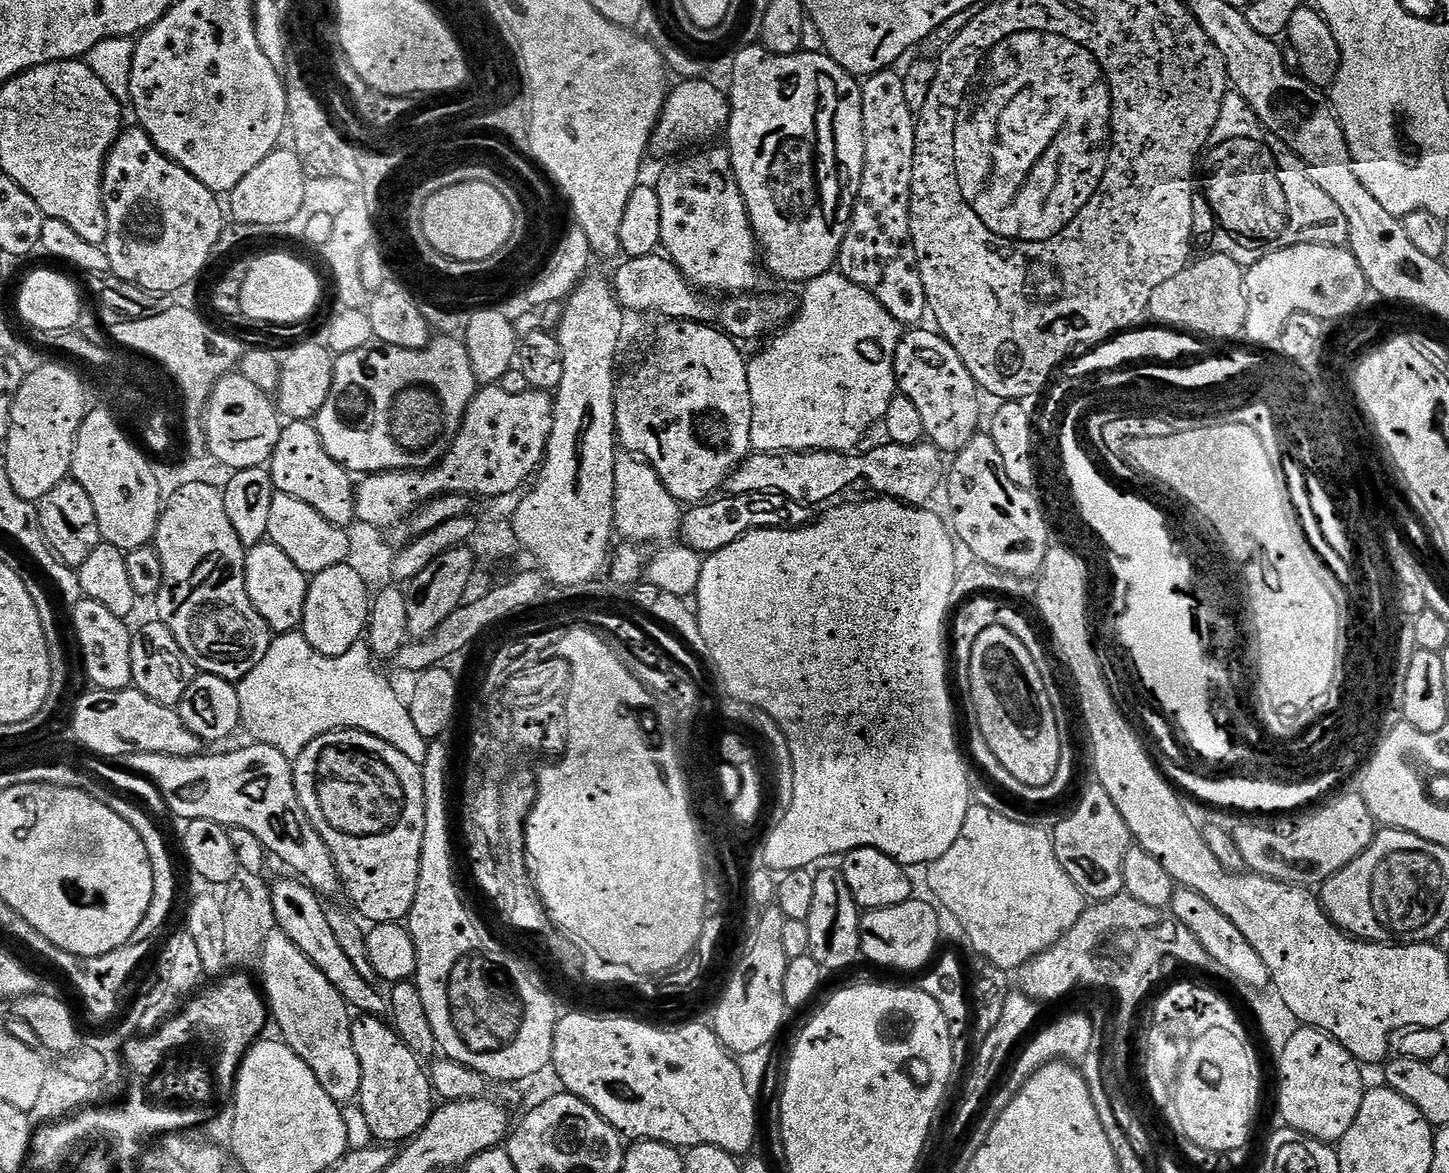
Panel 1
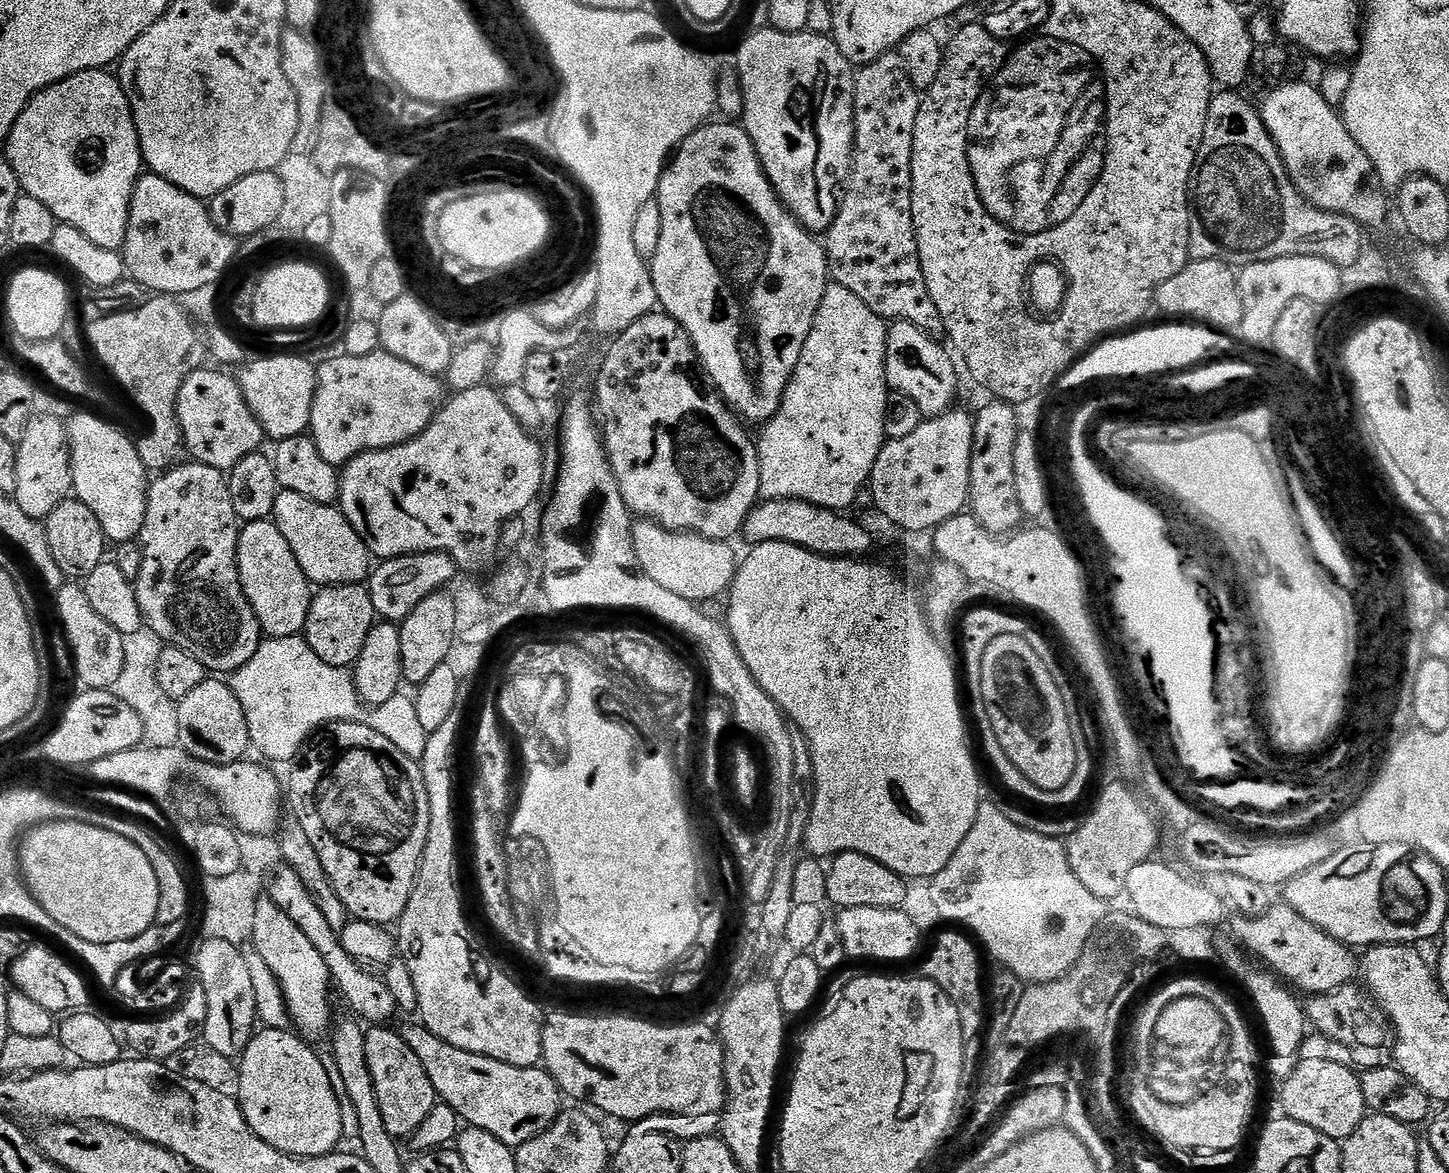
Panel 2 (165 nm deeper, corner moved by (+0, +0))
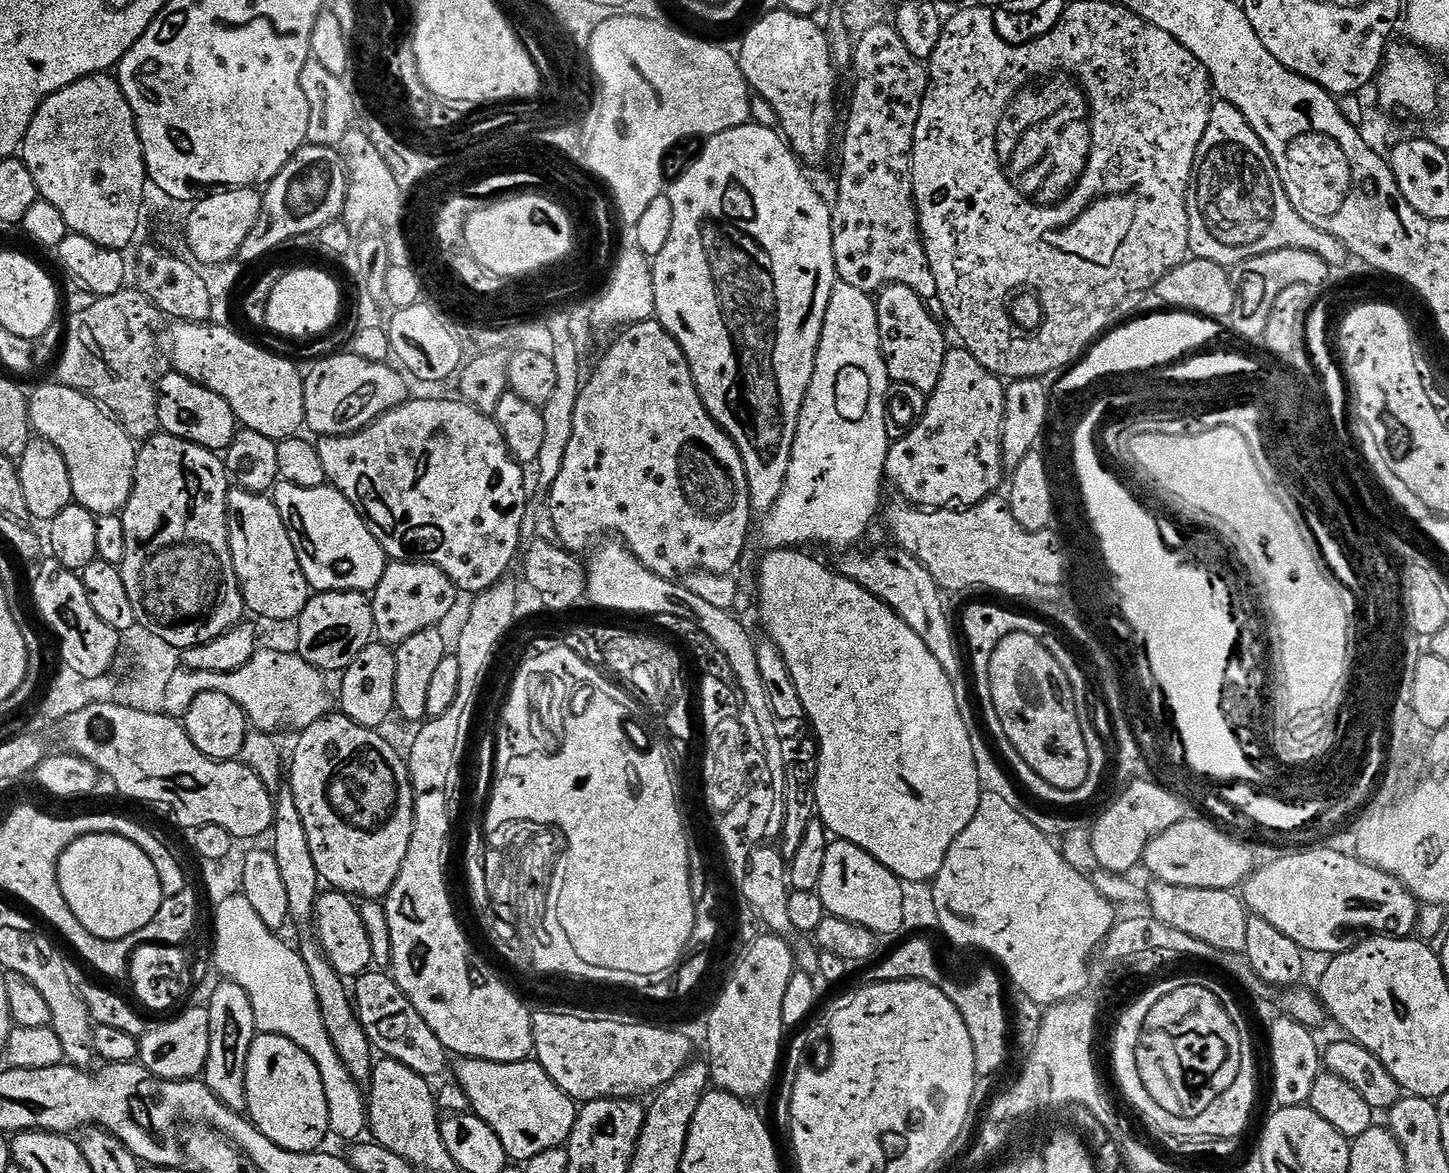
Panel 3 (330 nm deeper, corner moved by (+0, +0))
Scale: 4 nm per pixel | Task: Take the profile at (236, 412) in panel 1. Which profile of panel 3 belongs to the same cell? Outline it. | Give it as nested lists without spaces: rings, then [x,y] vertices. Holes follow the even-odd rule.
[[[168,370],[165,376],[163,373],[159,377],[156,397],[160,426],[167,435],[189,440],[217,454],[231,446],[238,431],[234,410],[230,410],[226,398],[214,394],[214,390],[210,390],[205,384],[195,384],[181,372]]]

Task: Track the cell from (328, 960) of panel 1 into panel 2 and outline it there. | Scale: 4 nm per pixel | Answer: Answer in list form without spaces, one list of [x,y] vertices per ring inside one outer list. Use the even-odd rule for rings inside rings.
[[[416,1024],[401,1027],[400,1037],[422,1064],[437,1099],[450,1106],[469,1127],[486,1130],[504,1145],[517,1148],[545,1132],[559,1116],[562,1093],[547,1069],[538,1066],[518,1068],[484,1055],[458,1050],[442,1042],[422,1024]]]

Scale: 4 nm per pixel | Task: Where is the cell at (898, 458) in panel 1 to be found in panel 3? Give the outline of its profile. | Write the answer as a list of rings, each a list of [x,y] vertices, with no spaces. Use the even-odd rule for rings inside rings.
[[[963,346],[949,347],[944,354],[942,362],[942,378],[938,378],[938,386],[928,396],[928,409],[924,412],[924,417],[920,419],[905,436],[895,441],[888,449],[888,457],[886,458],[886,466],[884,467],[884,475],[887,483],[897,488],[899,495],[907,500],[909,504],[915,504],[917,508],[927,508],[935,510],[938,508],[947,508],[949,506],[971,506],[981,504],[983,500],[990,496],[995,496],[1001,491],[1000,483],[1005,483],[1006,469],[1004,466],[1004,455],[1002,454],[1002,422],[1004,421],[1004,390],[1005,381],[999,376],[995,376],[990,370],[986,370],[986,366],[982,366],[982,362],[978,362],[978,358],[974,358],[974,354],[970,354],[968,349]]]

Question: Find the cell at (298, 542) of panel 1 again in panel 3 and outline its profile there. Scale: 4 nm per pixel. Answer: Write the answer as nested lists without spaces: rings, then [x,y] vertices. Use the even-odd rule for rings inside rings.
[[[280,480],[272,489],[272,501],[278,506],[278,514],[282,514],[282,522],[286,522],[286,530],[290,534],[290,542],[294,542],[294,554],[298,554],[298,562],[302,566],[302,574],[306,574],[309,589],[318,592],[375,592],[378,582],[382,582],[382,574],[390,563],[382,550],[378,538],[370,530],[368,521],[359,510],[336,488],[307,488],[294,486],[290,482]]]

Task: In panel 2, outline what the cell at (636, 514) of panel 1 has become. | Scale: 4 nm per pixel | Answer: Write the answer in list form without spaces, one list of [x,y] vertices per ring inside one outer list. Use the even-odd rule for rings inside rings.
[[[640,520],[633,525],[632,545],[640,569],[648,578],[653,579],[658,586],[665,587],[670,594],[677,594],[692,603],[704,604],[718,594],[723,595],[731,585],[738,567],[738,555],[729,541],[707,539],[694,532],[674,533],[649,520]]]

